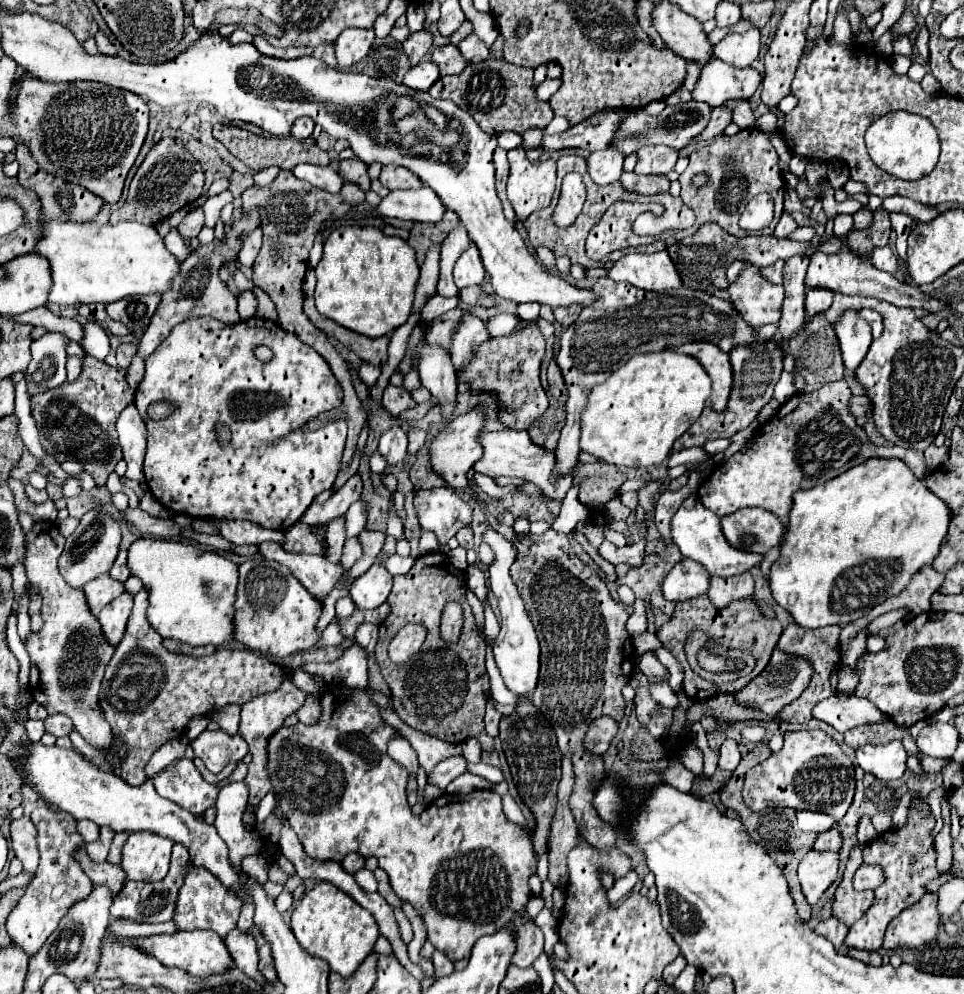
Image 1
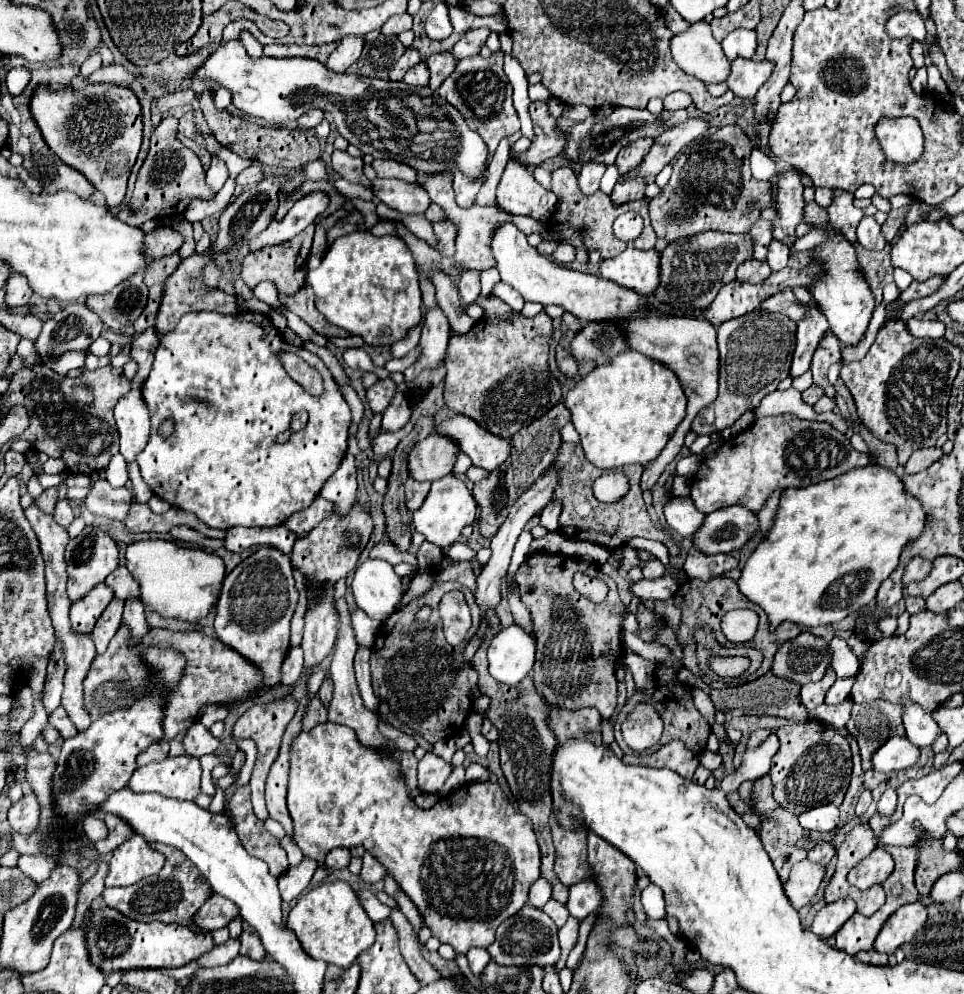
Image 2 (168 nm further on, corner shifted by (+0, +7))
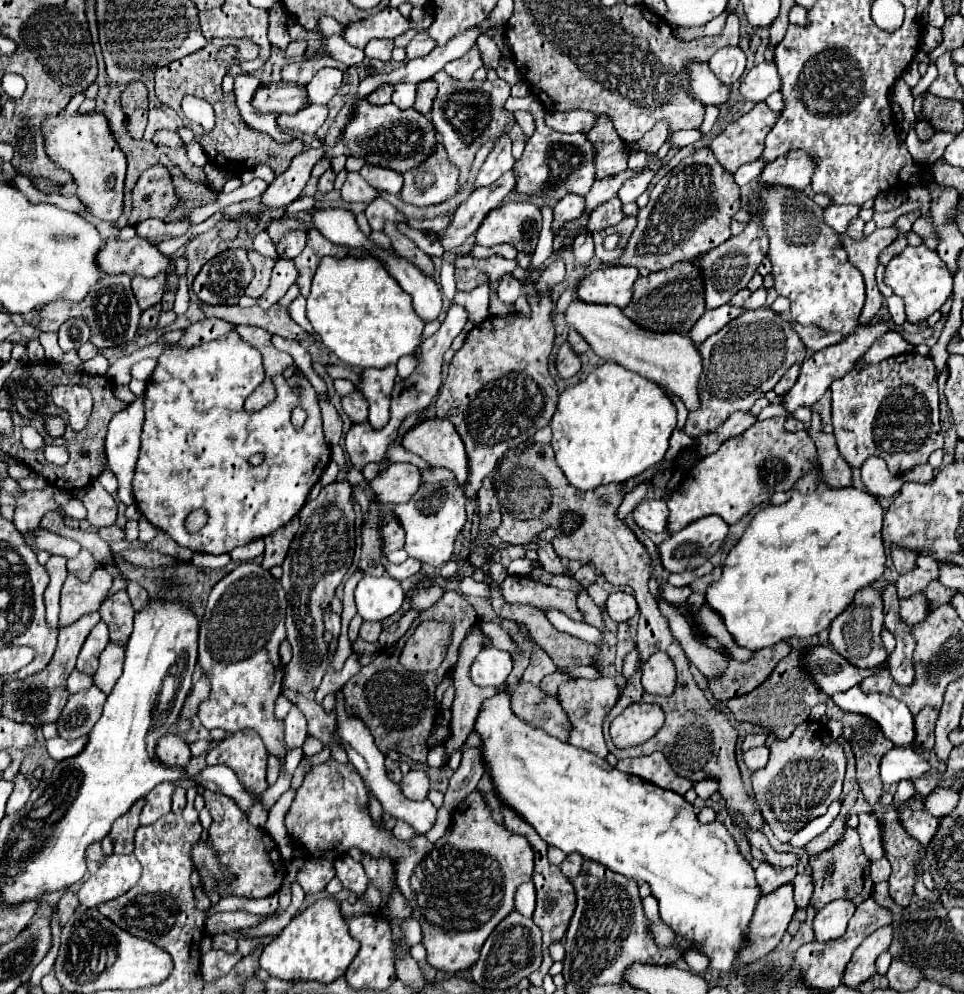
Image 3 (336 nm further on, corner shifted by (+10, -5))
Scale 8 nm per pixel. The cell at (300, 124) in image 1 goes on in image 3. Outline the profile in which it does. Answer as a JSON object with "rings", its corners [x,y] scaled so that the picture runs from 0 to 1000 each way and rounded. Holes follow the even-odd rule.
{"rings":[[[320,107],[320,109],[311,111],[305,117],[288,117],[288,125],[295,131],[328,135],[328,131],[336,125],[338,117],[340,117],[340,109],[338,107]]]}

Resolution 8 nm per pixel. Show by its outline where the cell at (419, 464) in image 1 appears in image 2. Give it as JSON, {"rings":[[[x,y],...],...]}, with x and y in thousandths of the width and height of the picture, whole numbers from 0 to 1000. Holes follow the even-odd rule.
{"rings":[[[423,479],[423,483],[421,483],[421,509],[425,515],[429,515],[434,511],[434,507],[440,505],[444,493],[446,493],[446,485],[434,485],[434,483],[427,483],[427,479]]]}

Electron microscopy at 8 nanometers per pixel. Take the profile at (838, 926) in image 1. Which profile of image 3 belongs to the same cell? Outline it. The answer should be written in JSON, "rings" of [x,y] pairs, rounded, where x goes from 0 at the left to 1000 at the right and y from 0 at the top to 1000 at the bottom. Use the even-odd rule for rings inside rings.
{"rings":[[[873,903],[863,905],[855,913],[851,913],[844,924],[846,946],[857,948],[857,946],[865,946],[865,944],[873,942],[878,938],[880,926],[884,924],[886,915],[888,915],[888,911],[882,905],[873,905]]]}

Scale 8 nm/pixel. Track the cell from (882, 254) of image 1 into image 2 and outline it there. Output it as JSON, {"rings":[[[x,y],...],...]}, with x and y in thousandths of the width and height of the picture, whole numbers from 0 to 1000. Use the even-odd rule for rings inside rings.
{"rings":[[[896,217],[892,221],[888,237],[890,237],[890,243],[898,252],[917,252],[917,247],[919,247],[919,241],[913,235],[913,225],[909,225],[909,221],[905,217]]]}

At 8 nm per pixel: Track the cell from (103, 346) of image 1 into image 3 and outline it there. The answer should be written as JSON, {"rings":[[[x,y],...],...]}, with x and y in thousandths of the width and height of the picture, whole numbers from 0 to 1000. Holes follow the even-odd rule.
{"rings":[[[102,355],[95,361],[87,364],[87,373],[98,377],[108,377],[112,368],[111,360],[106,355]]]}

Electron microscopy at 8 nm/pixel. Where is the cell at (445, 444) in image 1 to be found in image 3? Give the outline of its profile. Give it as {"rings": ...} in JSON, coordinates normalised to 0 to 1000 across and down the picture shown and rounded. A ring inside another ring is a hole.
{"rings":[[[405,467],[382,485],[392,507],[419,507],[434,495],[436,487],[436,473],[427,467]]]}

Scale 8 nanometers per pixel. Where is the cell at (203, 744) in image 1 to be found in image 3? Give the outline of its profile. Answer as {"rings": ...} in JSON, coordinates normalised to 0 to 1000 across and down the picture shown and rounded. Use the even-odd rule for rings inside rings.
{"rings":[[[170,738],[164,744],[164,763],[176,771],[193,771],[197,767],[197,753],[187,740]]]}

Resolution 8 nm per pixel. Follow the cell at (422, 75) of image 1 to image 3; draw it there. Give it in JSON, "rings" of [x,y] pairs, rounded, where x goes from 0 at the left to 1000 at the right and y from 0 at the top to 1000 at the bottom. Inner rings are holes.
{"rings":[[[411,85],[409,95],[407,95],[407,103],[409,103],[409,107],[421,111],[429,105],[429,97],[432,97],[429,85]]]}

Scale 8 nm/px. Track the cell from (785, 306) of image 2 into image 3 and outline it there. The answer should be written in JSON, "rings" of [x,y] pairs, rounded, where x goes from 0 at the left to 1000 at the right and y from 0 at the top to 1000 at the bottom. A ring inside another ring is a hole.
{"rings":[[[822,324],[822,328],[830,336],[830,340],[834,342],[836,350],[840,350],[844,354],[855,352],[859,348],[865,348],[865,346],[869,346],[873,342],[871,334],[857,334],[857,332],[849,330],[849,328],[830,328],[830,326],[824,326],[824,324]]]}

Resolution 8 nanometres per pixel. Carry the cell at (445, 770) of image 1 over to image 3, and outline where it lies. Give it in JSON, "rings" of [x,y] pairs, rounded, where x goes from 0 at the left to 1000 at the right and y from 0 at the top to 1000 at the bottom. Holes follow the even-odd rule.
{"rings":[[[436,775],[423,777],[417,783],[415,793],[417,793],[417,799],[423,805],[440,805],[444,801],[444,781],[442,781],[442,777],[436,777]]]}

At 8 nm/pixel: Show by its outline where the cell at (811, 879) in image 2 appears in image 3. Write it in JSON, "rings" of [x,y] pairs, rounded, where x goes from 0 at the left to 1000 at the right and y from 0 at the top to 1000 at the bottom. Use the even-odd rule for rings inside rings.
{"rings":[[[813,889],[786,905],[778,926],[778,938],[774,940],[774,952],[770,952],[770,958],[766,960],[770,974],[793,964],[807,952],[826,918],[822,899],[822,889]]]}

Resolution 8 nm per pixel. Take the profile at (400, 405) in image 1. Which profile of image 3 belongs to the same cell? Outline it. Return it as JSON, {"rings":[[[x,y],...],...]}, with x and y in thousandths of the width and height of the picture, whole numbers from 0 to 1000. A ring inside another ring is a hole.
{"rings":[[[365,394],[363,398],[355,398],[355,412],[361,416],[365,425],[378,425],[382,421],[382,404],[376,396]]]}

